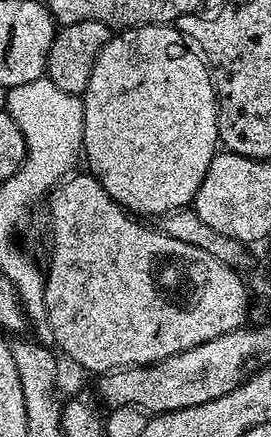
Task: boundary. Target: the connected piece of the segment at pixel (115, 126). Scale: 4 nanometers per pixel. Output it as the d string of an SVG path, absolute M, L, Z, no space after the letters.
M145 25L143 27L134 27L131 29L121 30L119 33L113 34L108 40L108 44L102 49L102 53L98 57L98 61L94 65L94 73L90 73L90 85L86 85L83 93L84 101L84 145L82 148L83 158L88 158L87 170L102 185L102 189L106 189L106 193L110 193L110 197L116 203L120 204L125 211L136 217L144 217L140 215L153 215L159 217L165 215L167 211L176 211L179 207L189 206L193 202L195 195L198 193L199 186L202 185L203 178L206 177L206 171L210 168L211 159L218 152L218 144L220 143L220 124L218 122L218 104L216 101L216 90L212 84L212 78L208 72L208 64L204 62L199 50L195 46L190 45L189 40L181 35L172 25Z

